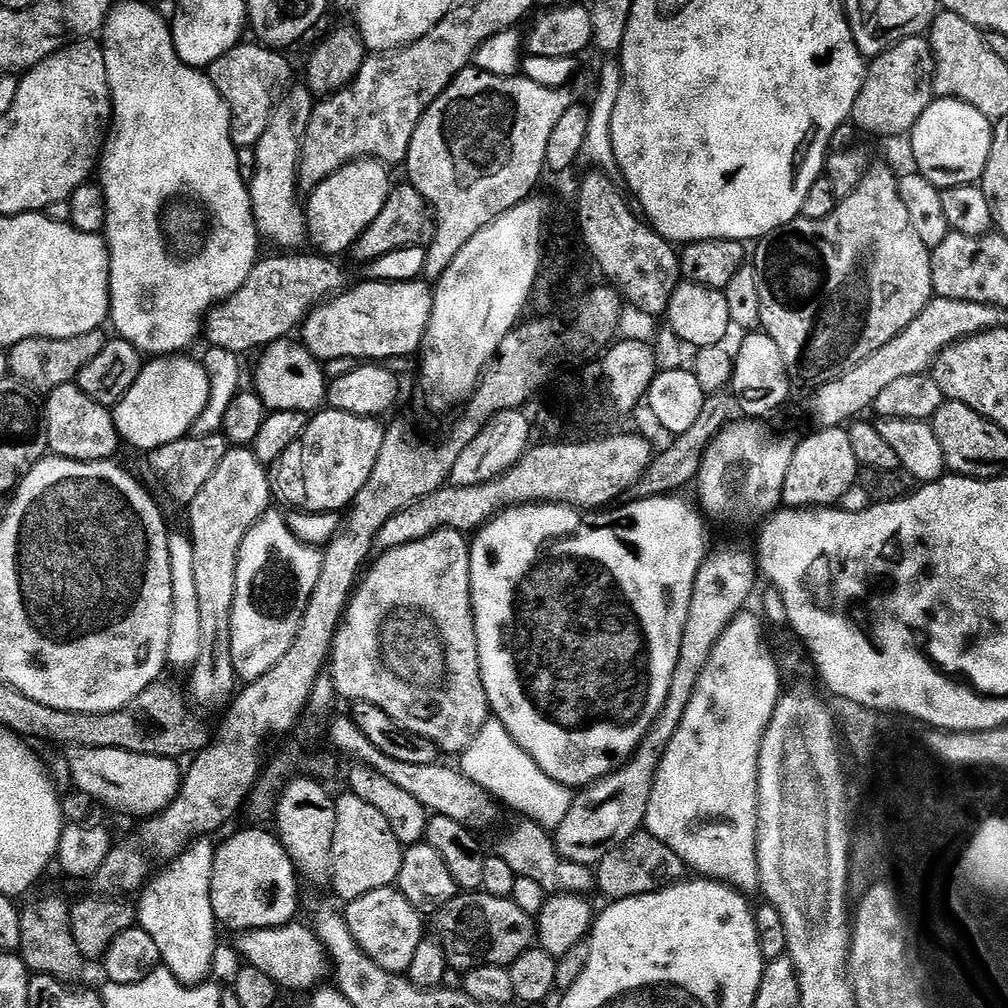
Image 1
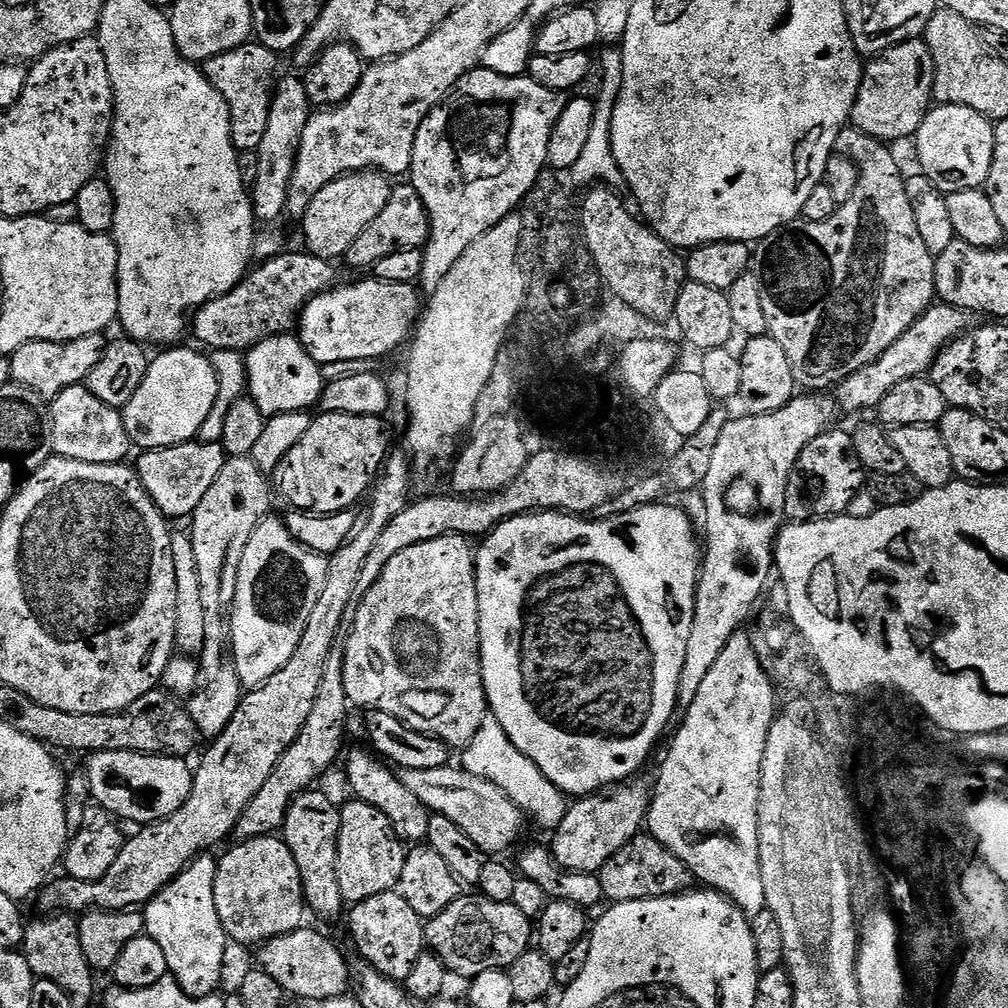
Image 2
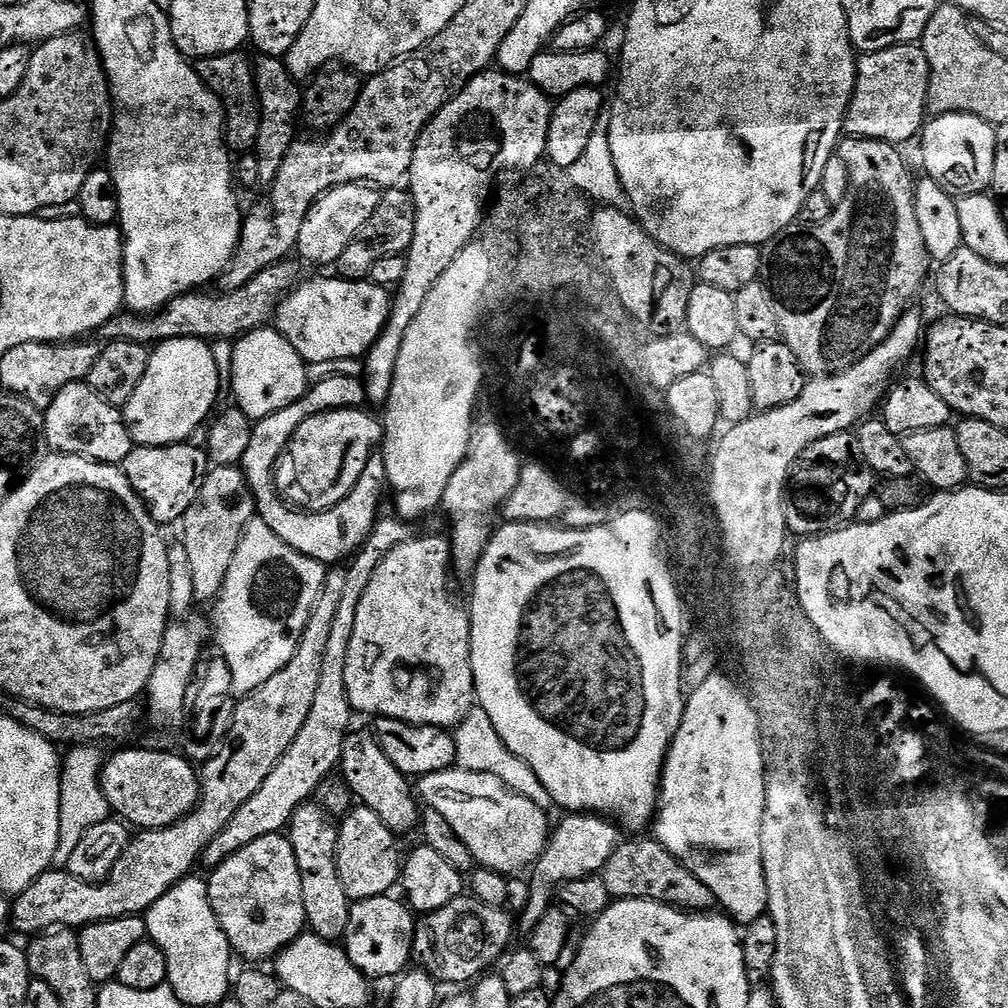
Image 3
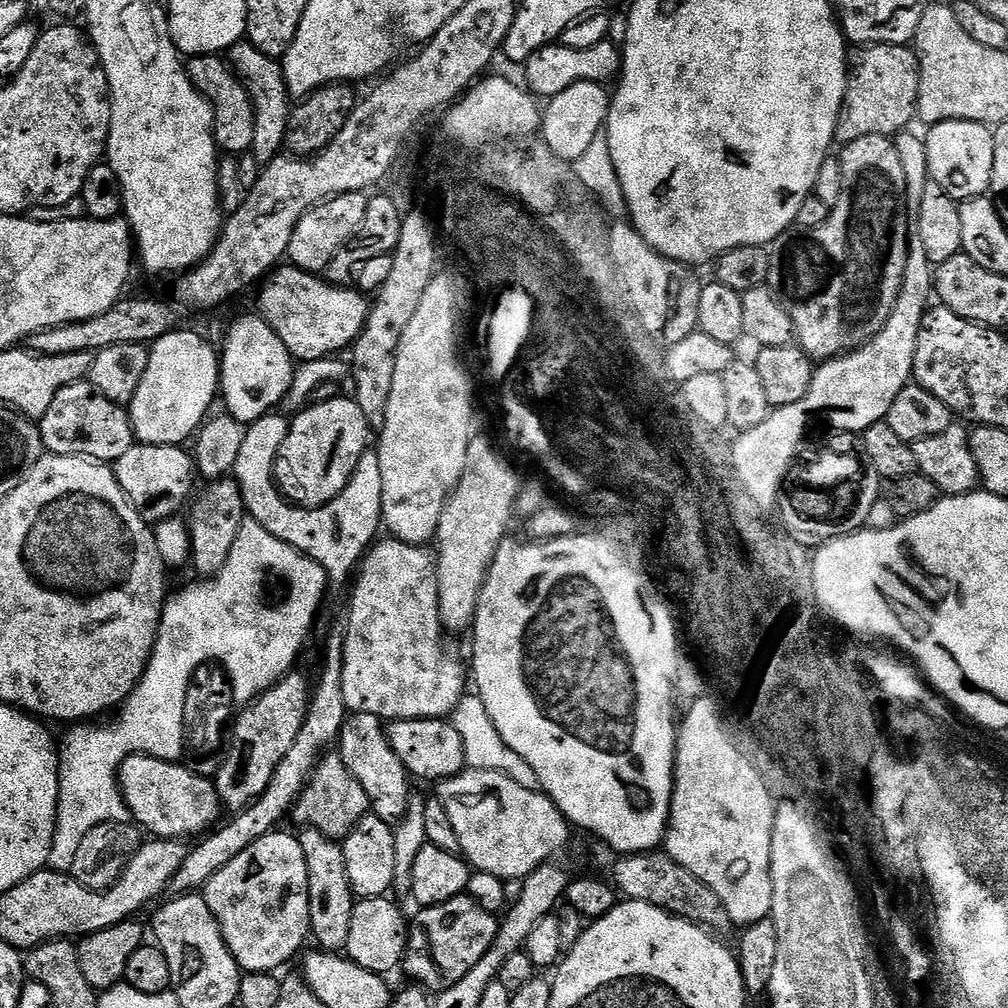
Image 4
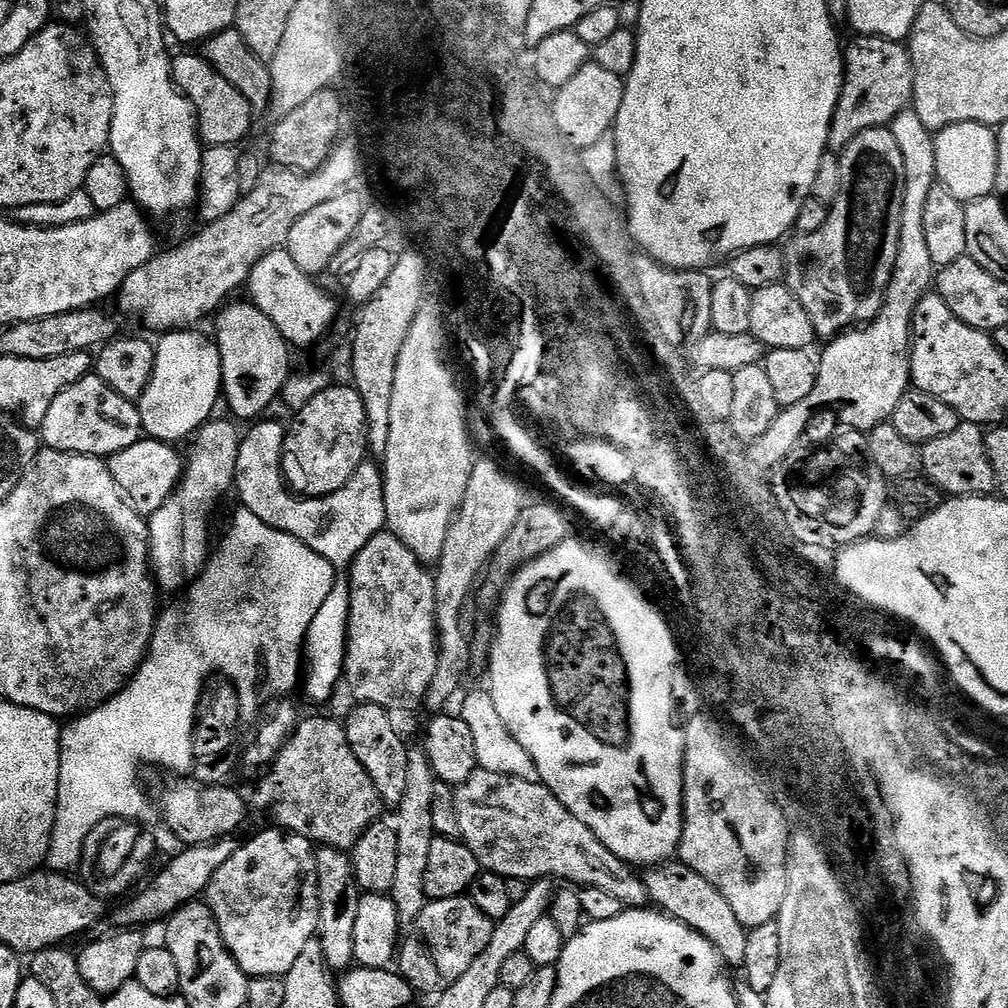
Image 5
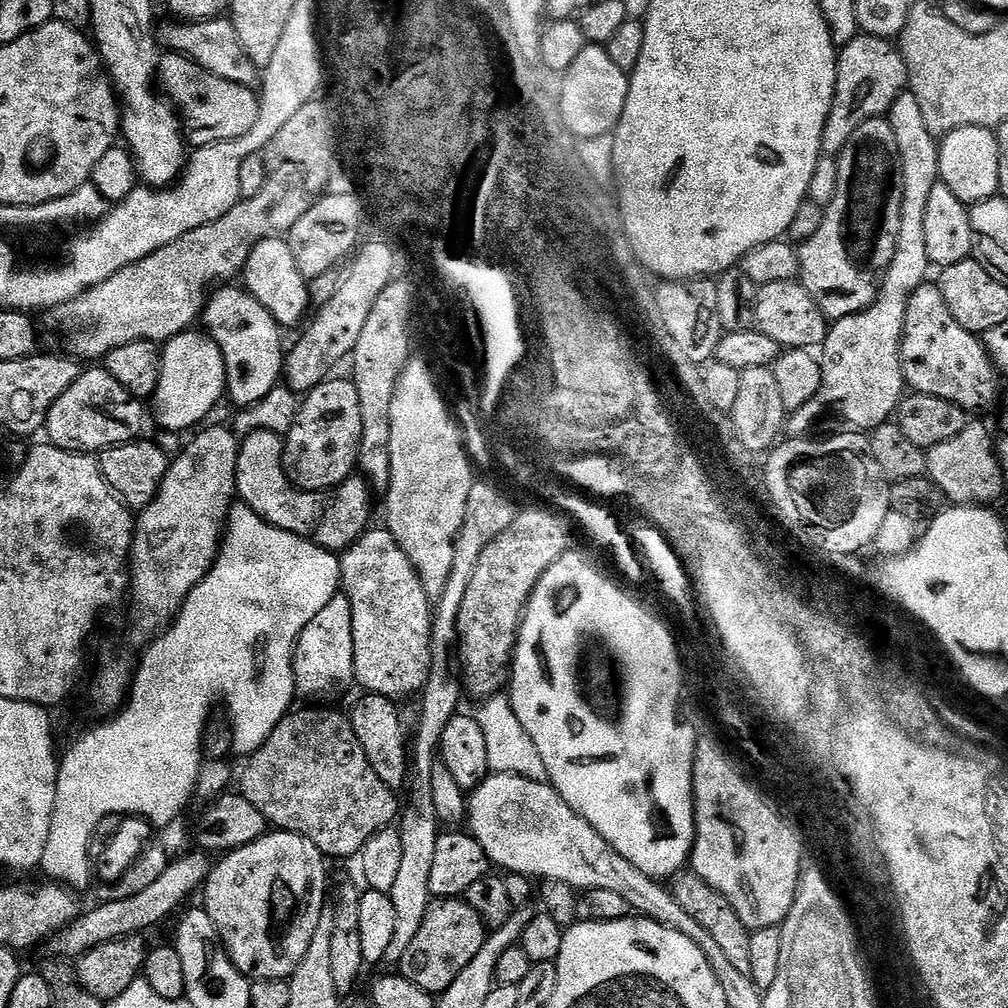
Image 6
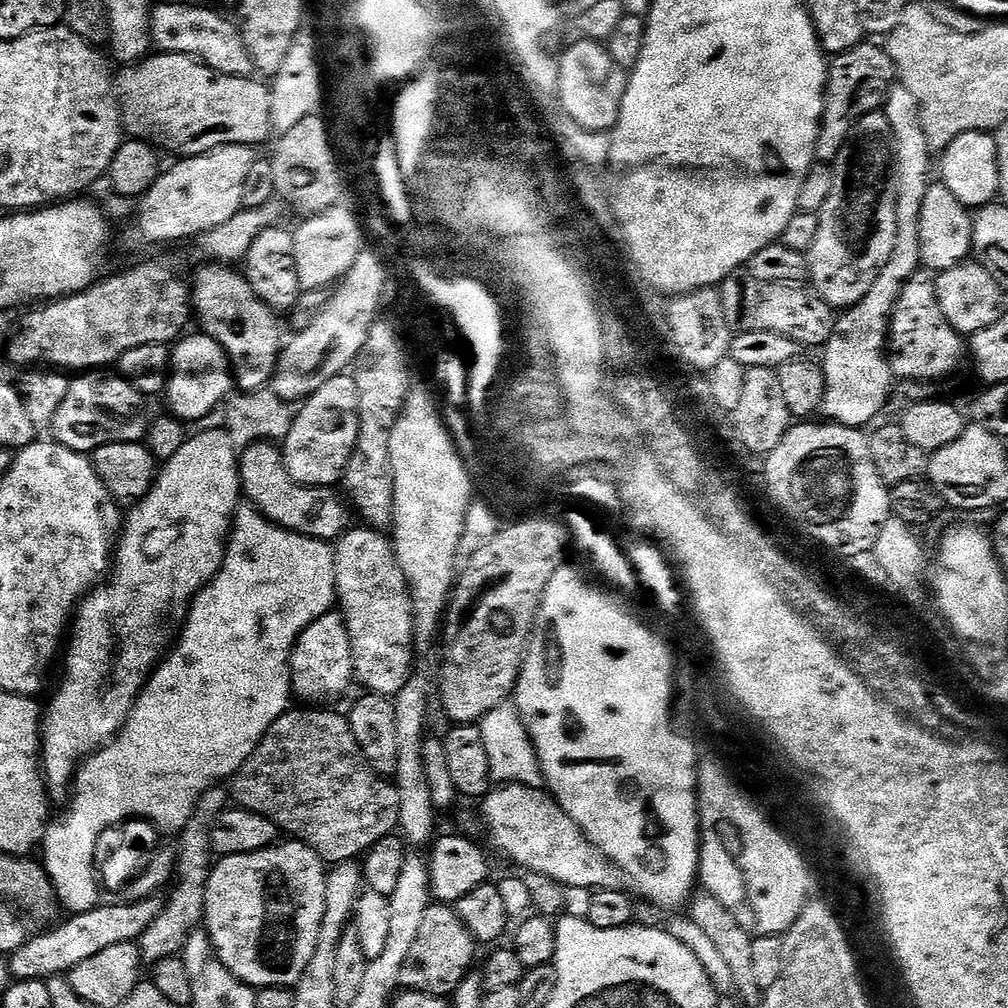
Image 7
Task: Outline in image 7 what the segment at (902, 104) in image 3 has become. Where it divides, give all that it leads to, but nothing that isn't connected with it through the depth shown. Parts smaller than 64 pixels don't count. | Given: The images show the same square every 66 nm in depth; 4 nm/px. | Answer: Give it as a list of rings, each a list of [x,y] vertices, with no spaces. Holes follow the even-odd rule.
[[[865,42],[846,50],[831,61],[828,84],[824,87],[824,113],[820,119],[816,160],[831,162],[842,150],[852,128],[871,112],[879,112],[888,98],[888,89],[897,79],[896,64],[890,58],[887,47]]]

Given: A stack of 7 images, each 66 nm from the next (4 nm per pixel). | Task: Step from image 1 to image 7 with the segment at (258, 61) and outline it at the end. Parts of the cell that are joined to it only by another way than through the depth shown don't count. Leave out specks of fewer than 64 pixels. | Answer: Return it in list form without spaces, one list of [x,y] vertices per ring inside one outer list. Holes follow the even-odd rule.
[[[173,52],[149,54],[131,66],[121,67],[115,82],[125,133],[137,140],[155,142],[168,152],[177,152],[177,157],[206,154],[223,144],[260,146],[267,136],[273,135],[270,114],[272,93],[269,85],[256,78],[216,72],[213,68],[207,68],[195,56],[183,56]]]

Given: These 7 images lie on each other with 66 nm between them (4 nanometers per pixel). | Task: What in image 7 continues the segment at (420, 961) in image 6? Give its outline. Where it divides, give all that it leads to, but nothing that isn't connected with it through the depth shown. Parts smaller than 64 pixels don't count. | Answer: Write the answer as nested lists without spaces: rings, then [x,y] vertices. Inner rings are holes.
[[[433,902],[422,914],[422,926],[410,946],[410,954],[406,954],[406,962],[402,962],[400,988],[441,998],[451,997],[464,977],[473,971],[472,959],[476,951],[477,942],[466,930],[462,918],[458,918],[455,907]]]

